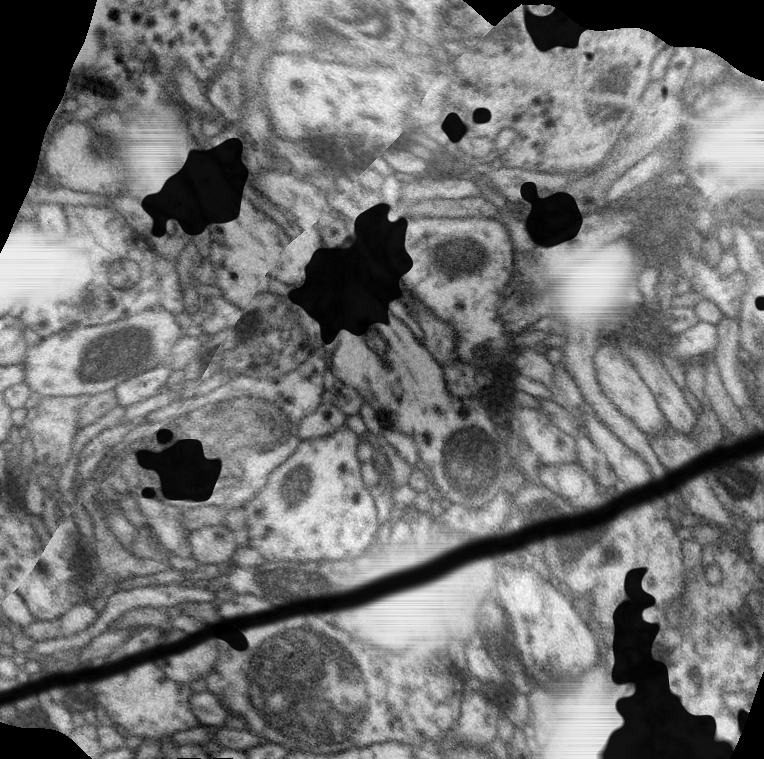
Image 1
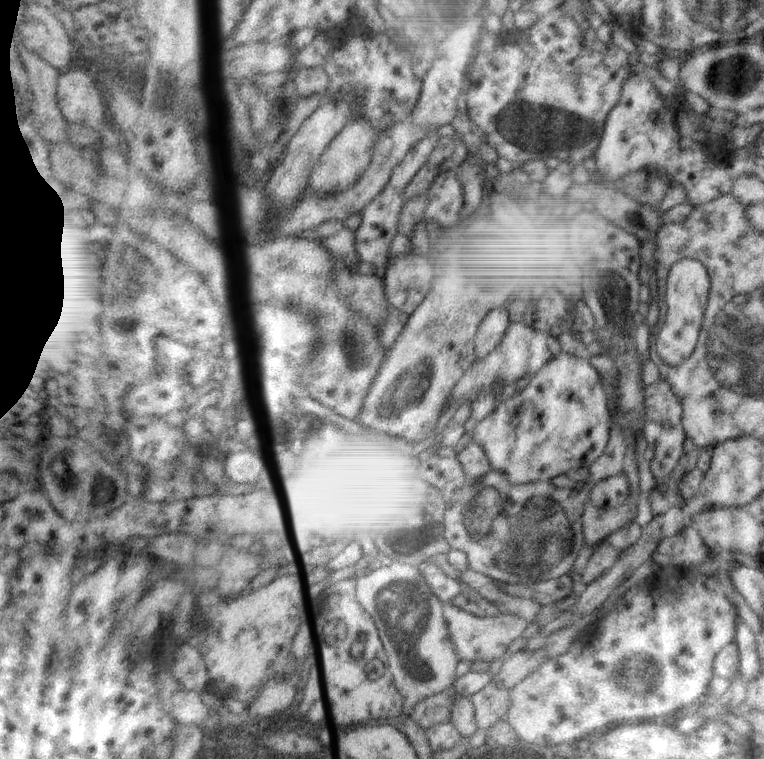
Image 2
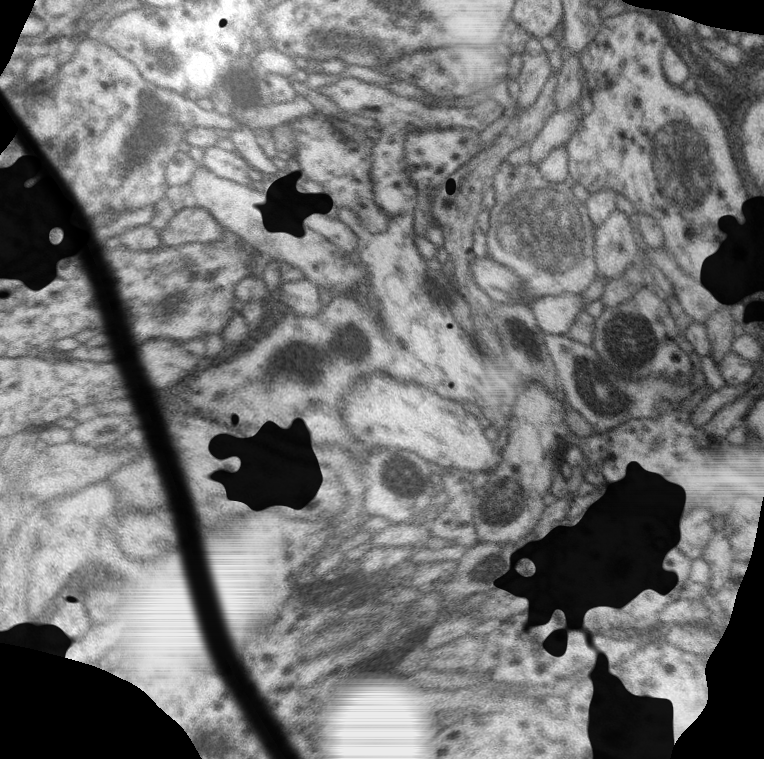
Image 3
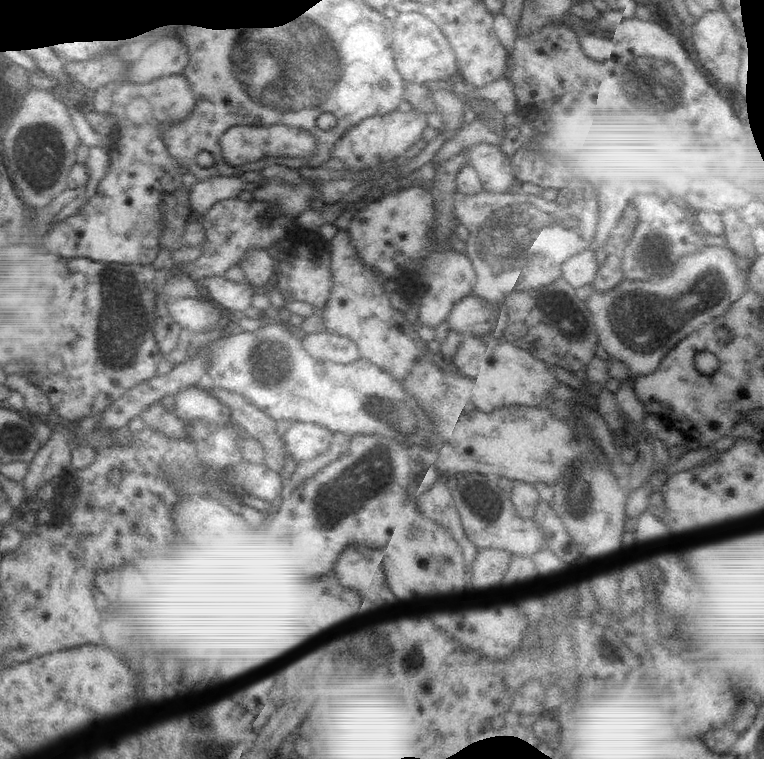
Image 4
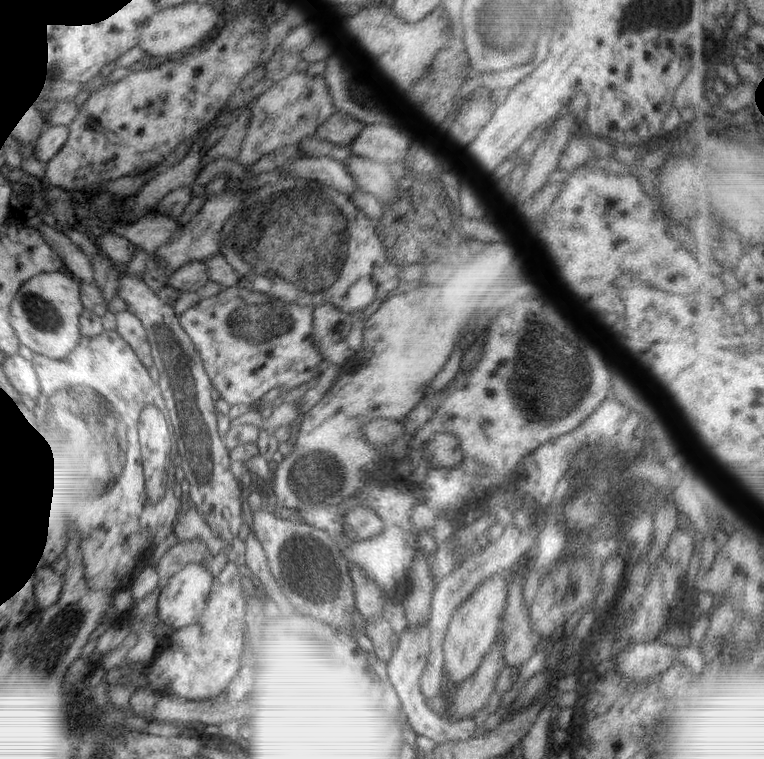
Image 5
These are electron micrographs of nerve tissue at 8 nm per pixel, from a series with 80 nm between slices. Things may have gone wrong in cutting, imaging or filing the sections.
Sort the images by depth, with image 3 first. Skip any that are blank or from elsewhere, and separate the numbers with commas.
3, 4, 2, 1, 5

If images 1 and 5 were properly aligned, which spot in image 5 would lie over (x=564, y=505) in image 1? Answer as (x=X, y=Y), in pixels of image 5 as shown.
(x=341, y=579)

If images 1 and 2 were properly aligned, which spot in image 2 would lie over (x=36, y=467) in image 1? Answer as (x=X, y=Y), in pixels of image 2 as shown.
(x=544, y=630)

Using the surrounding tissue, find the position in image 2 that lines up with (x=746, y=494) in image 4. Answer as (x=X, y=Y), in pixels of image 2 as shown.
(x=260, y=661)

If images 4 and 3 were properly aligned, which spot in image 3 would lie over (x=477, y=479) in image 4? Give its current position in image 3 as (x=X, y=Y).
(x=414, y=460)

